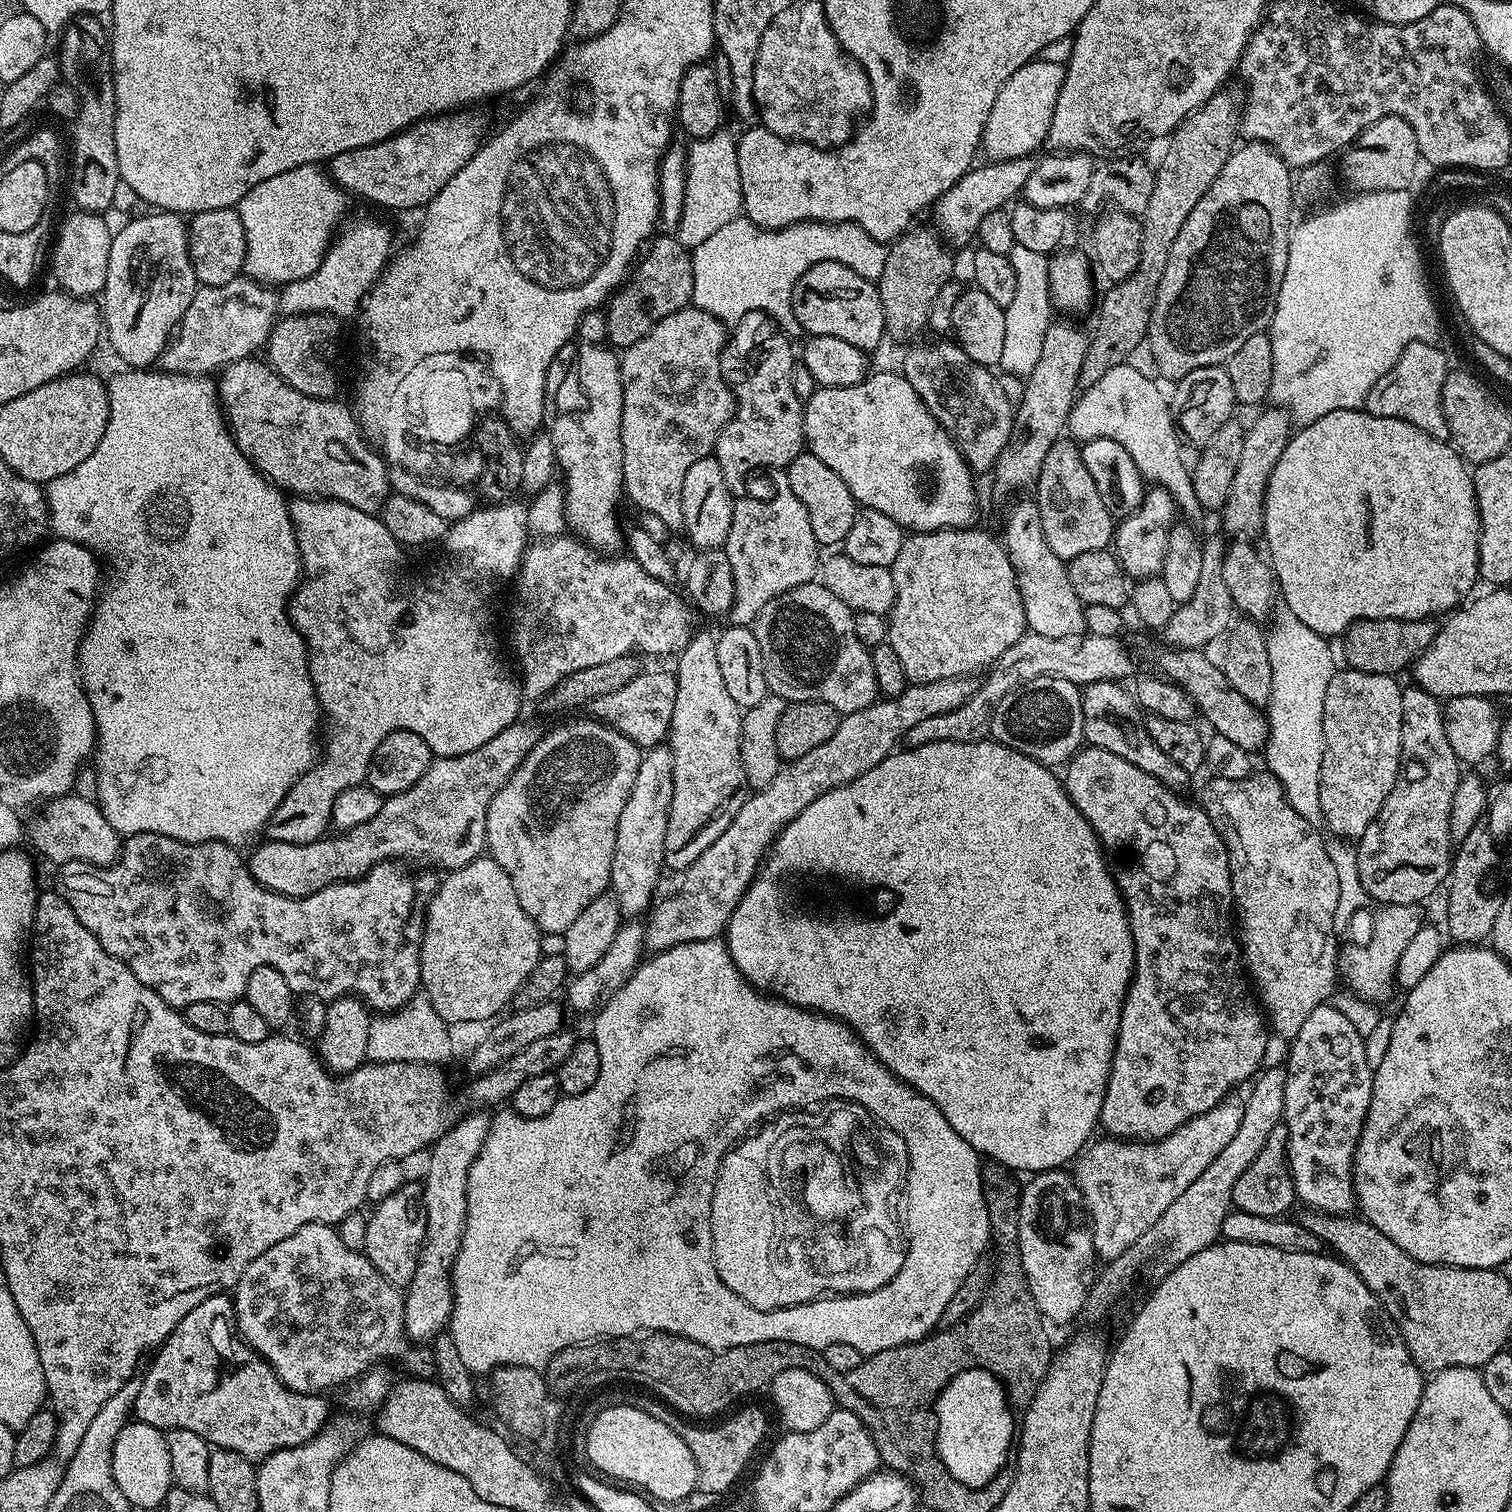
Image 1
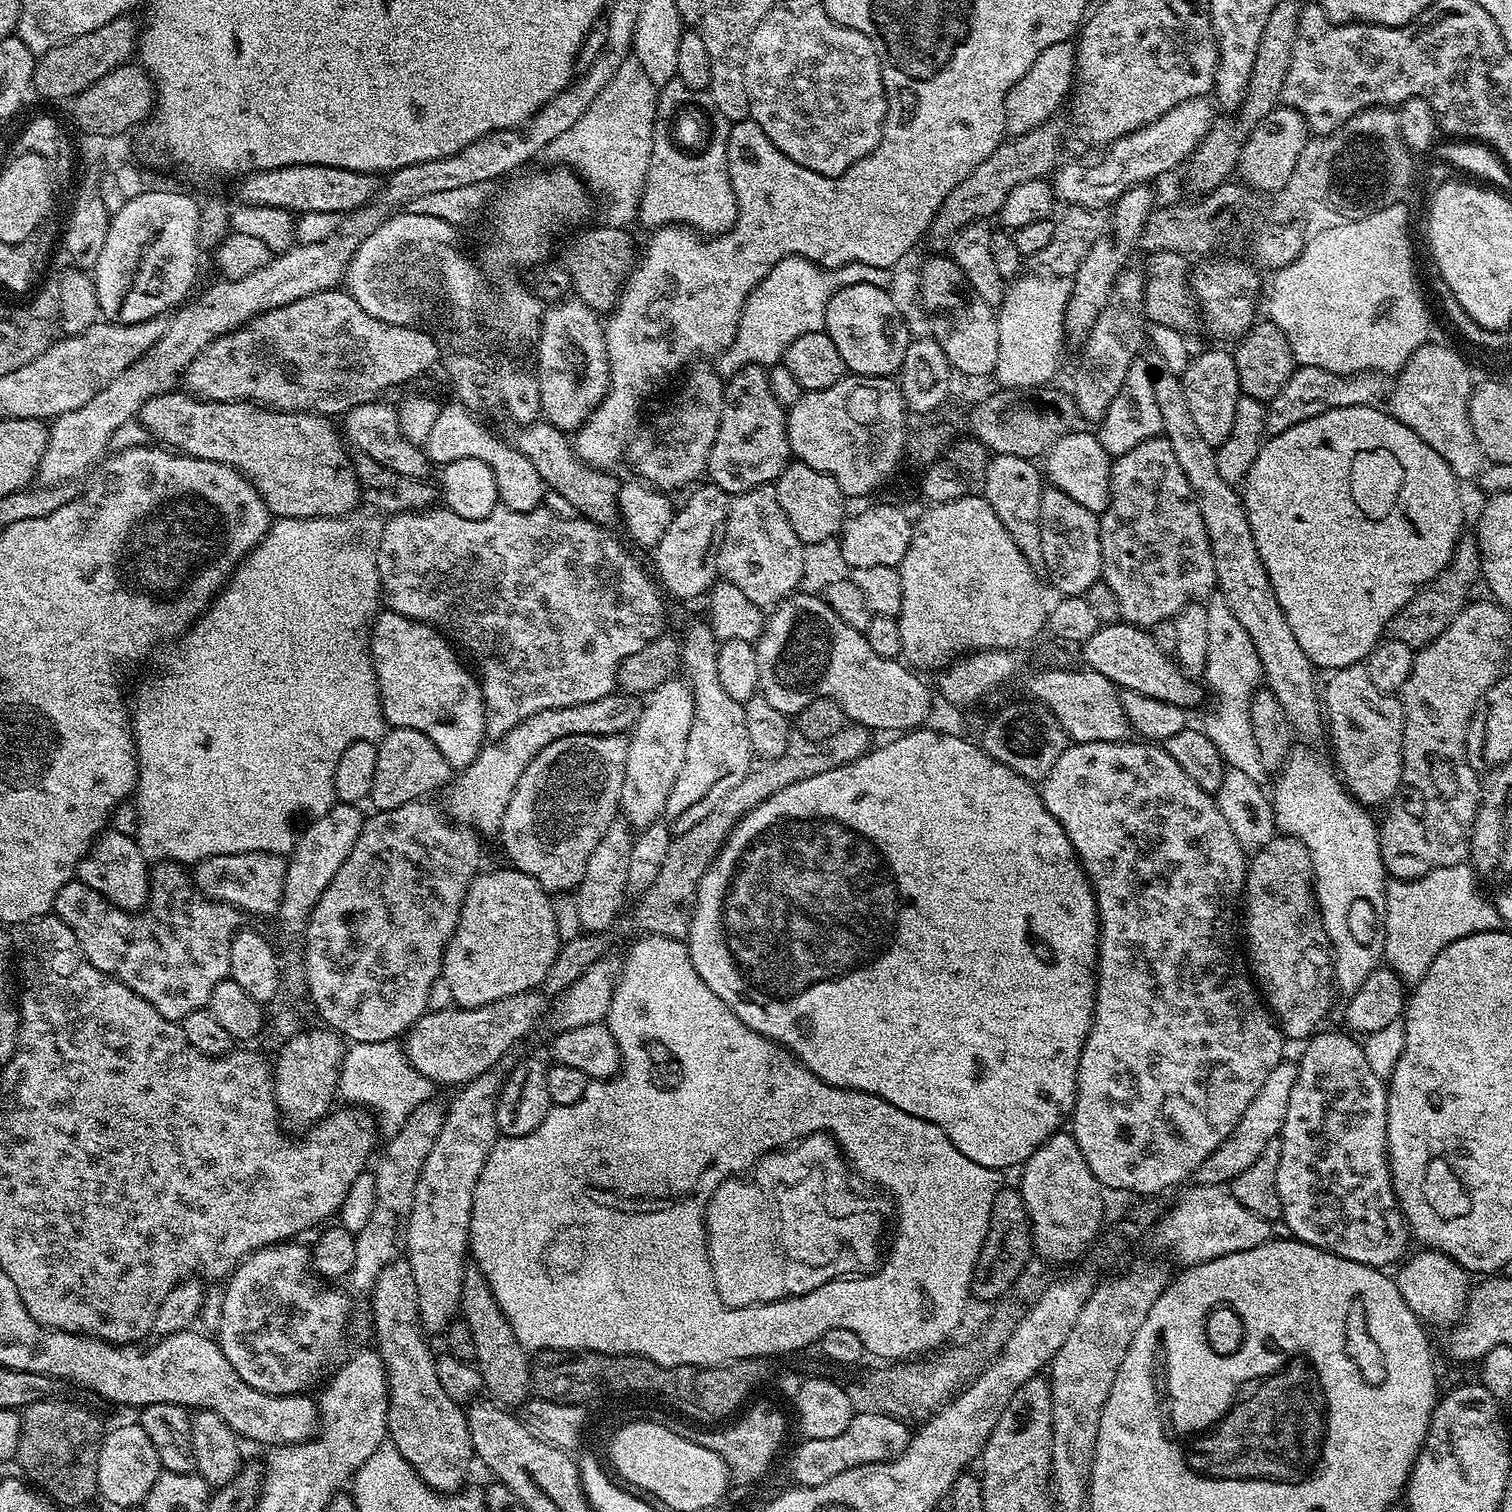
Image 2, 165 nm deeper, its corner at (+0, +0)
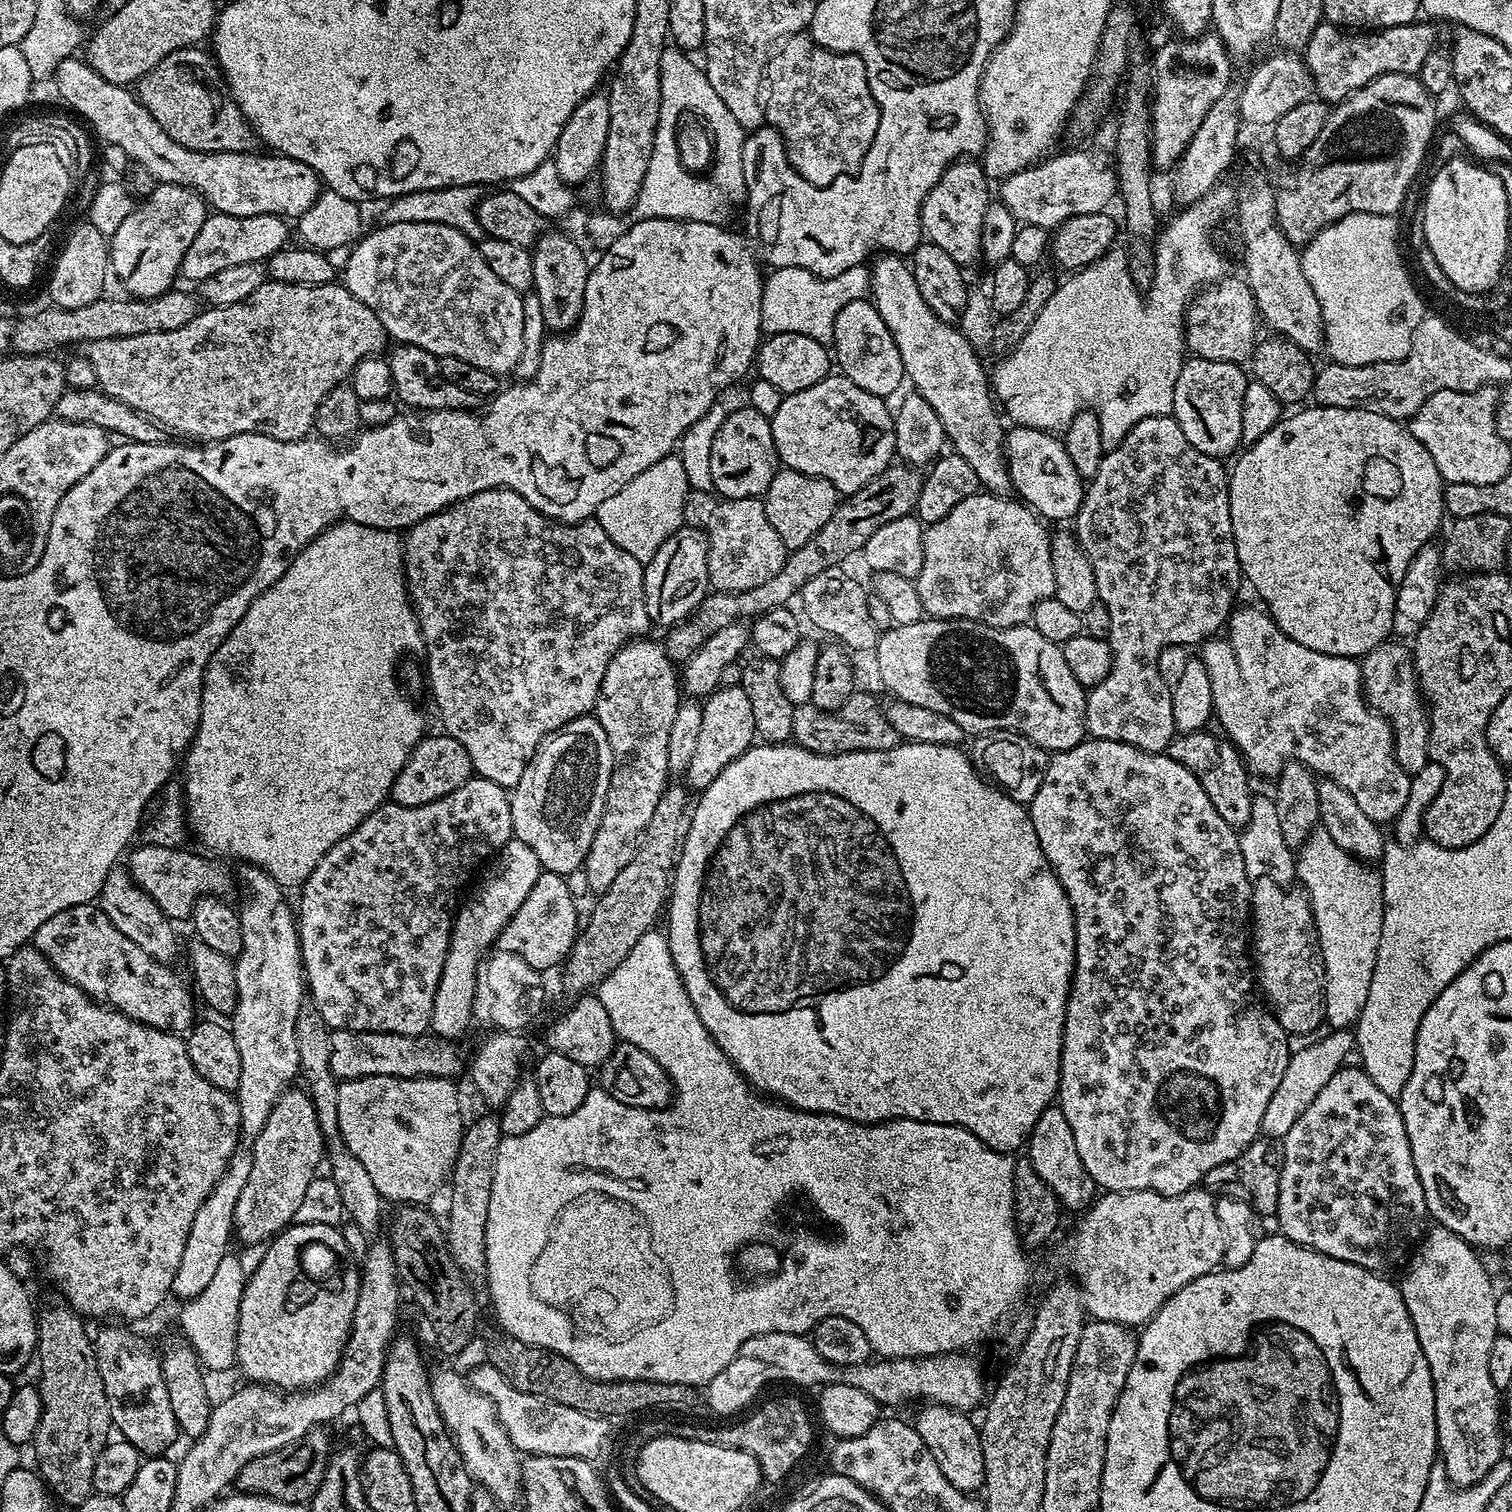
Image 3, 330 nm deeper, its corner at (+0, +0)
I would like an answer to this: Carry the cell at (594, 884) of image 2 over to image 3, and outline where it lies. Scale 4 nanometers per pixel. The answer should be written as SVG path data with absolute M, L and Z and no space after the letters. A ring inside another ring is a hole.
M648 639L630 640L616 651L610 666L606 666L606 674L602 678L602 686L596 699L594 715L602 730L606 730L606 738L610 742L614 758L610 790L606 794L602 822L598 822L598 834L594 834L594 842L590 842L588 857L584 860L582 869L582 877L584 876L585 882L596 894L607 890L614 882L614 878L622 874L630 858L634 858L636 849L642 843L650 817L654 815L654 806L658 806L658 798L662 798L666 781L670 776L667 747L670 743L670 730L674 723L675 712L682 701L682 690L678 685L677 665L664 653L663 643L656 641L655 644Z

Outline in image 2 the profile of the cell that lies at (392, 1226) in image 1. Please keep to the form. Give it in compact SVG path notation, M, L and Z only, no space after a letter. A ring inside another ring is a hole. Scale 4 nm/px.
M407 1259L395 1260L378 1274L376 1285L372 1287L372 1320L376 1323L376 1344L384 1368L388 1371L388 1434L387 1439L398 1449L404 1458L414 1466L414 1470L426 1482L428 1488L436 1492L451 1494L465 1487L464 1479L468 1476L468 1467L474 1464L472 1439L468 1429L468 1417L465 1409L442 1390L438 1382L436 1356L427 1344L425 1333L420 1323L420 1303L418 1286L414 1286L414 1274Z

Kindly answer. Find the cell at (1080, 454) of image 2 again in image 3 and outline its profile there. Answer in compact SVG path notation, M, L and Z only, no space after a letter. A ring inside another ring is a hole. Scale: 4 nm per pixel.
M1016 426L1013 429L1006 436L1006 455L1015 495L1045 521L1071 521L1084 503L1086 482L1078 470L1074 470L1074 462L1070 462L1070 454L1066 454L1063 439L1056 437L1055 440L1051 431L1042 428Z

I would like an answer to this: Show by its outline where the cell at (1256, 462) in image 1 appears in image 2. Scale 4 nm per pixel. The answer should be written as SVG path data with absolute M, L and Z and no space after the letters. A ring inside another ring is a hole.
M1300 366L1288 379L1286 386L1282 386L1282 390L1278 390L1278 394L1274 394L1274 398L1267 401L1268 413L1264 431L1268 436L1277 436L1282 434L1282 430L1290 430L1290 426L1298 426L1298 422L1306 418L1314 418L1326 410L1338 410L1346 406L1362 406L1363 404L1376 406L1387 397L1389 391L1390 380L1383 372L1355 372L1349 376L1343 376L1334 374L1330 370L1322 370L1318 366Z

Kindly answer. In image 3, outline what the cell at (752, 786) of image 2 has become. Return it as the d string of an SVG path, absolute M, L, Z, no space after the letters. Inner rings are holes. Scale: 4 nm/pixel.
M863 690L853 692L839 712L818 710L818 706L810 702L795 705L792 740L806 750L823 756L837 756L843 752L881 752L901 743L900 735L894 726L890 726L882 704L867 696Z

